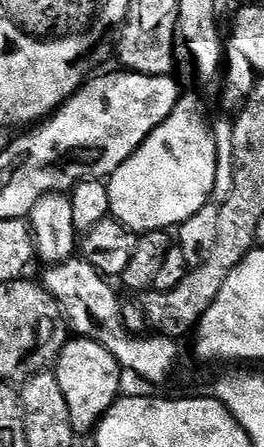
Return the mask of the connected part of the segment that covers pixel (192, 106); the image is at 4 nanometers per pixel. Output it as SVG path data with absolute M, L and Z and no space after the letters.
M183 93L168 120L110 175L111 215L135 232L178 228L211 201L219 153L218 142L202 111L201 96Z

